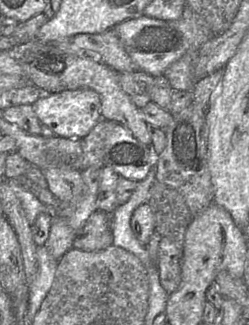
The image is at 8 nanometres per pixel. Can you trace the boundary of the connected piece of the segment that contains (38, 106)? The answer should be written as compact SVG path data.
M82 88L57 93L43 93L33 104L33 108L42 127L56 136L81 139L88 135L101 118L100 97L92 89Z

